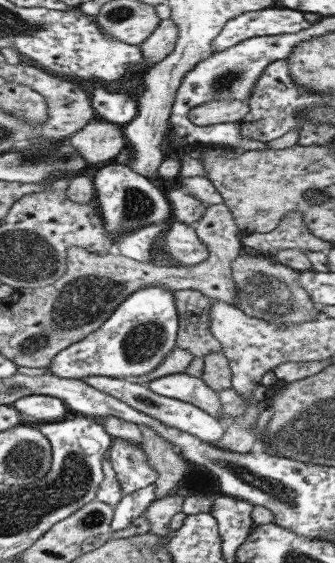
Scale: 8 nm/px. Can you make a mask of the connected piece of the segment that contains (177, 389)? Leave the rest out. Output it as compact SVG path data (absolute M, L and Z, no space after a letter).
M186 372L177 373L153 379L146 386L158 395L179 399L203 409L218 421L222 421L225 427L235 422L235 416L223 417L218 392L204 383L201 377L192 377Z

